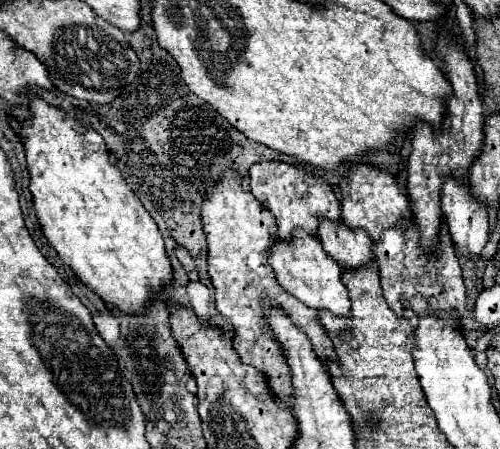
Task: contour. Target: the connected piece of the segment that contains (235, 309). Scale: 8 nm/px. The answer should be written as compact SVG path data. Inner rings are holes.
M229 171L221 177L217 185L213 185L213 189L207 191L205 203L201 207L201 219L209 245L207 269L215 287L215 307L223 315L223 319L227 319L227 323L233 327L233 347L239 353L241 361L263 371L273 399L283 407L293 409L291 369L285 361L283 349L279 349L281 343L277 343L275 333L269 327L267 317L263 313L265 299L275 301L275 305L281 311L285 311L289 319L295 325L299 325L301 331L305 331L313 345L313 351L325 365L337 363L337 357L333 357L333 343L329 341L329 333L325 333L321 329L321 323L317 321L317 311L309 309L293 295L285 293L275 279L273 267L269 265L269 251L277 241L275 219L259 201L255 201L253 193L241 187L241 177L235 177Z

